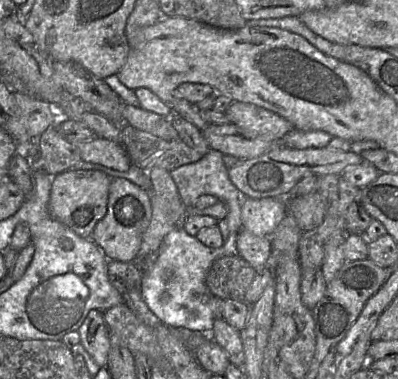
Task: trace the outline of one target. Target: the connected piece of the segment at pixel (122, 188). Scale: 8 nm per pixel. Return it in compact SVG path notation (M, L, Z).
M114 177L108 194L107 212L97 222L91 240L101 249L109 261L133 262L137 256L143 235L152 217L151 192L132 183L130 180Z

